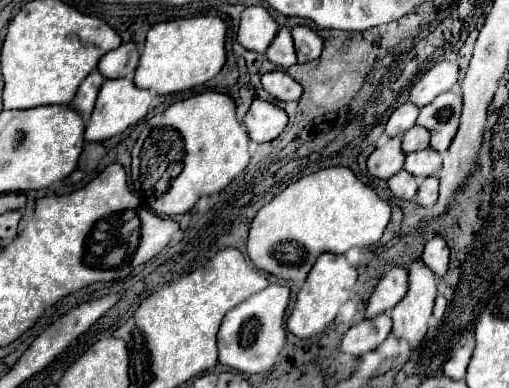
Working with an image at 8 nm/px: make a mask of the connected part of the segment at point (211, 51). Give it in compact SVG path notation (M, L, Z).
M218 17L176 19L176 21L166 21L166 23L154 25L146 35L146 45L140 55L140 63L138 63L138 69L134 75L134 85L142 87L142 89L150 89L156 95L168 95L168 93L178 93L178 91L196 87L200 83L206 83L222 69L222 65L226 61L224 39L226 39L226 25Z

